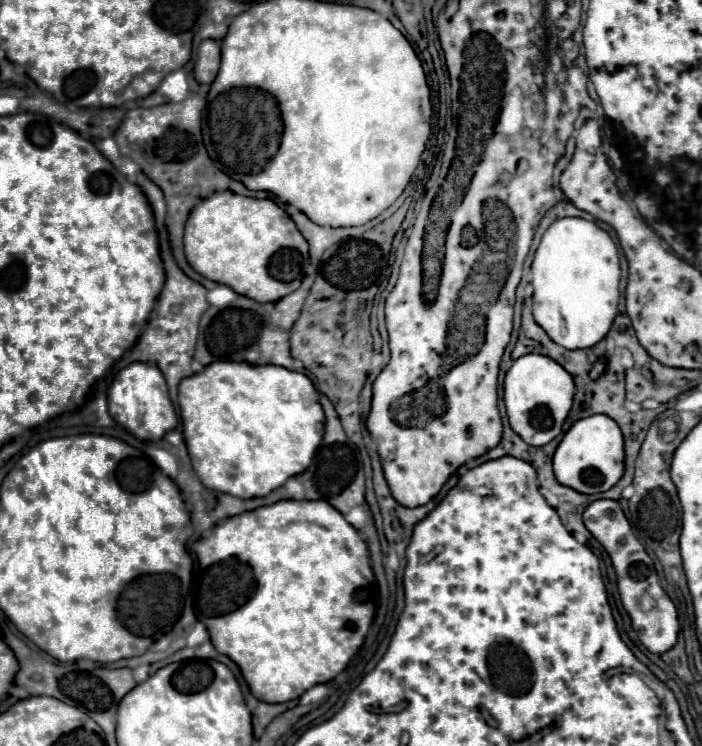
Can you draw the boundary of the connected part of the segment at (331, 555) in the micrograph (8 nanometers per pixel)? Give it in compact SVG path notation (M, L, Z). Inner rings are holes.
M280 500L272 506L262 506L238 516L232 516L218 524L208 538L202 538L192 544L192 550L198 558L198 566L202 570L202 584L200 584L200 606L198 606L198 620L208 628L210 640L214 648L220 654L226 654L230 660L234 660L244 676L244 680L250 686L250 692L270 704L280 704L288 700L300 698L308 688L328 682L334 676L338 676L350 662L350 658L358 652L362 646L366 632L374 618L374 596L376 596L376 584L374 584L374 572L370 568L370 556L368 546L358 530L354 530L344 516L334 508L328 506L324 500Z

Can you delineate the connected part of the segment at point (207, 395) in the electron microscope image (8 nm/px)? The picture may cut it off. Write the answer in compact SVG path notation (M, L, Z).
M212 362L202 372L184 378L178 386L178 406L184 426L184 440L192 466L202 484L216 492L226 492L236 498L266 496L280 488L288 478L302 474L324 436L324 410L314 398L312 380L302 374L276 364L248 364L248 362Z

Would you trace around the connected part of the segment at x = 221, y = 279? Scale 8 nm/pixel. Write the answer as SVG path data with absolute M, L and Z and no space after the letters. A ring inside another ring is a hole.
M230 190L216 192L202 200L186 222L184 252L188 264L208 280L226 284L242 296L256 302L278 302L290 292L300 288L304 278L304 266L308 264L308 242L292 222L292 218L270 198L246 198Z

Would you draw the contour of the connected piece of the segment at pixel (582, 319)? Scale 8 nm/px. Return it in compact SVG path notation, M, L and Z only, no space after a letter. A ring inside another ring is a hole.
M558 218L544 232L532 262L534 320L546 334L568 350L600 342L618 312L618 250L610 234L584 218Z

